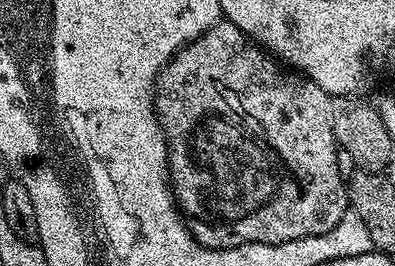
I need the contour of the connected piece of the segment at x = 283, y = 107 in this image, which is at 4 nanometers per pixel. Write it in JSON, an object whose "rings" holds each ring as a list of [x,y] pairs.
{"rings":[[[221,19],[211,25],[198,39],[194,39],[177,51],[160,76],[156,78],[154,100],[156,115],[164,129],[170,129],[172,141],[172,163],[174,163],[174,179],[178,183],[178,193],[184,205],[200,205],[200,221],[204,227],[198,227],[192,233],[196,241],[208,249],[233,249],[240,246],[242,241],[250,239],[264,239],[269,245],[272,241],[283,241],[284,238],[297,237],[303,233],[317,233],[328,229],[329,226],[338,226],[338,219],[350,212],[348,188],[345,178],[340,178],[340,157],[335,141],[334,128],[331,126],[331,103],[329,97],[318,83],[309,81],[307,77],[297,74],[295,77],[286,77],[274,68],[276,61],[261,46],[255,44],[252,38],[246,36],[237,25],[226,19]]]}

